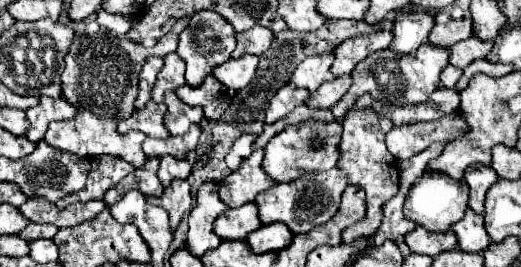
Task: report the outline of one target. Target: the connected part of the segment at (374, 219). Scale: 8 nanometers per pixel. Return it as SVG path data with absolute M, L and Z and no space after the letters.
M350 111L348 117L342 121L342 141L338 147L340 159L336 167L324 173L310 173L302 175L298 183L278 183L270 191L258 195L258 217L264 225L268 223L284 223L292 233L306 233L322 223L326 223L340 205L340 195L344 189L354 183L365 191L368 211L366 217L346 231L346 241L356 237L372 235L378 229L382 219L382 205L398 193L398 163L386 149L384 137L392 129L392 121L386 117L376 115L374 111Z

